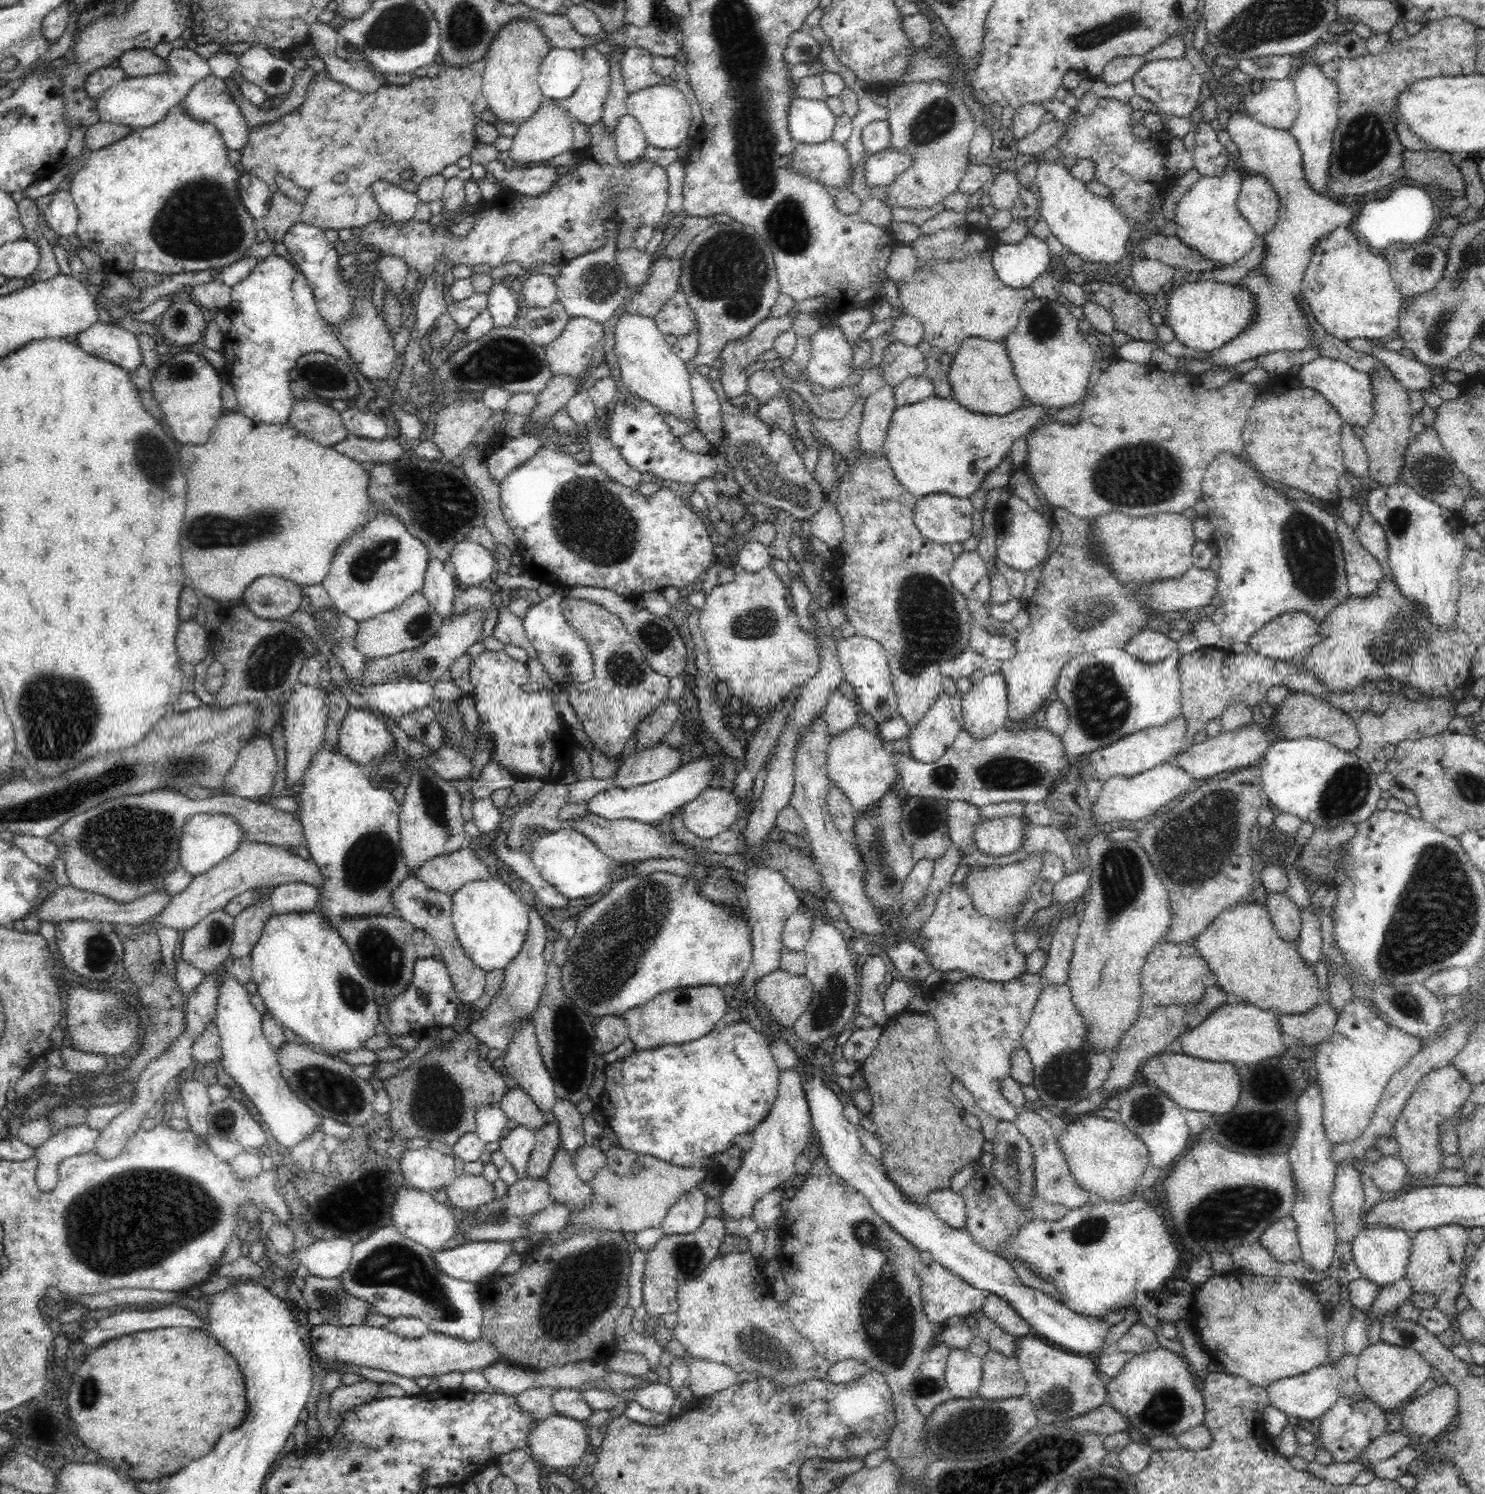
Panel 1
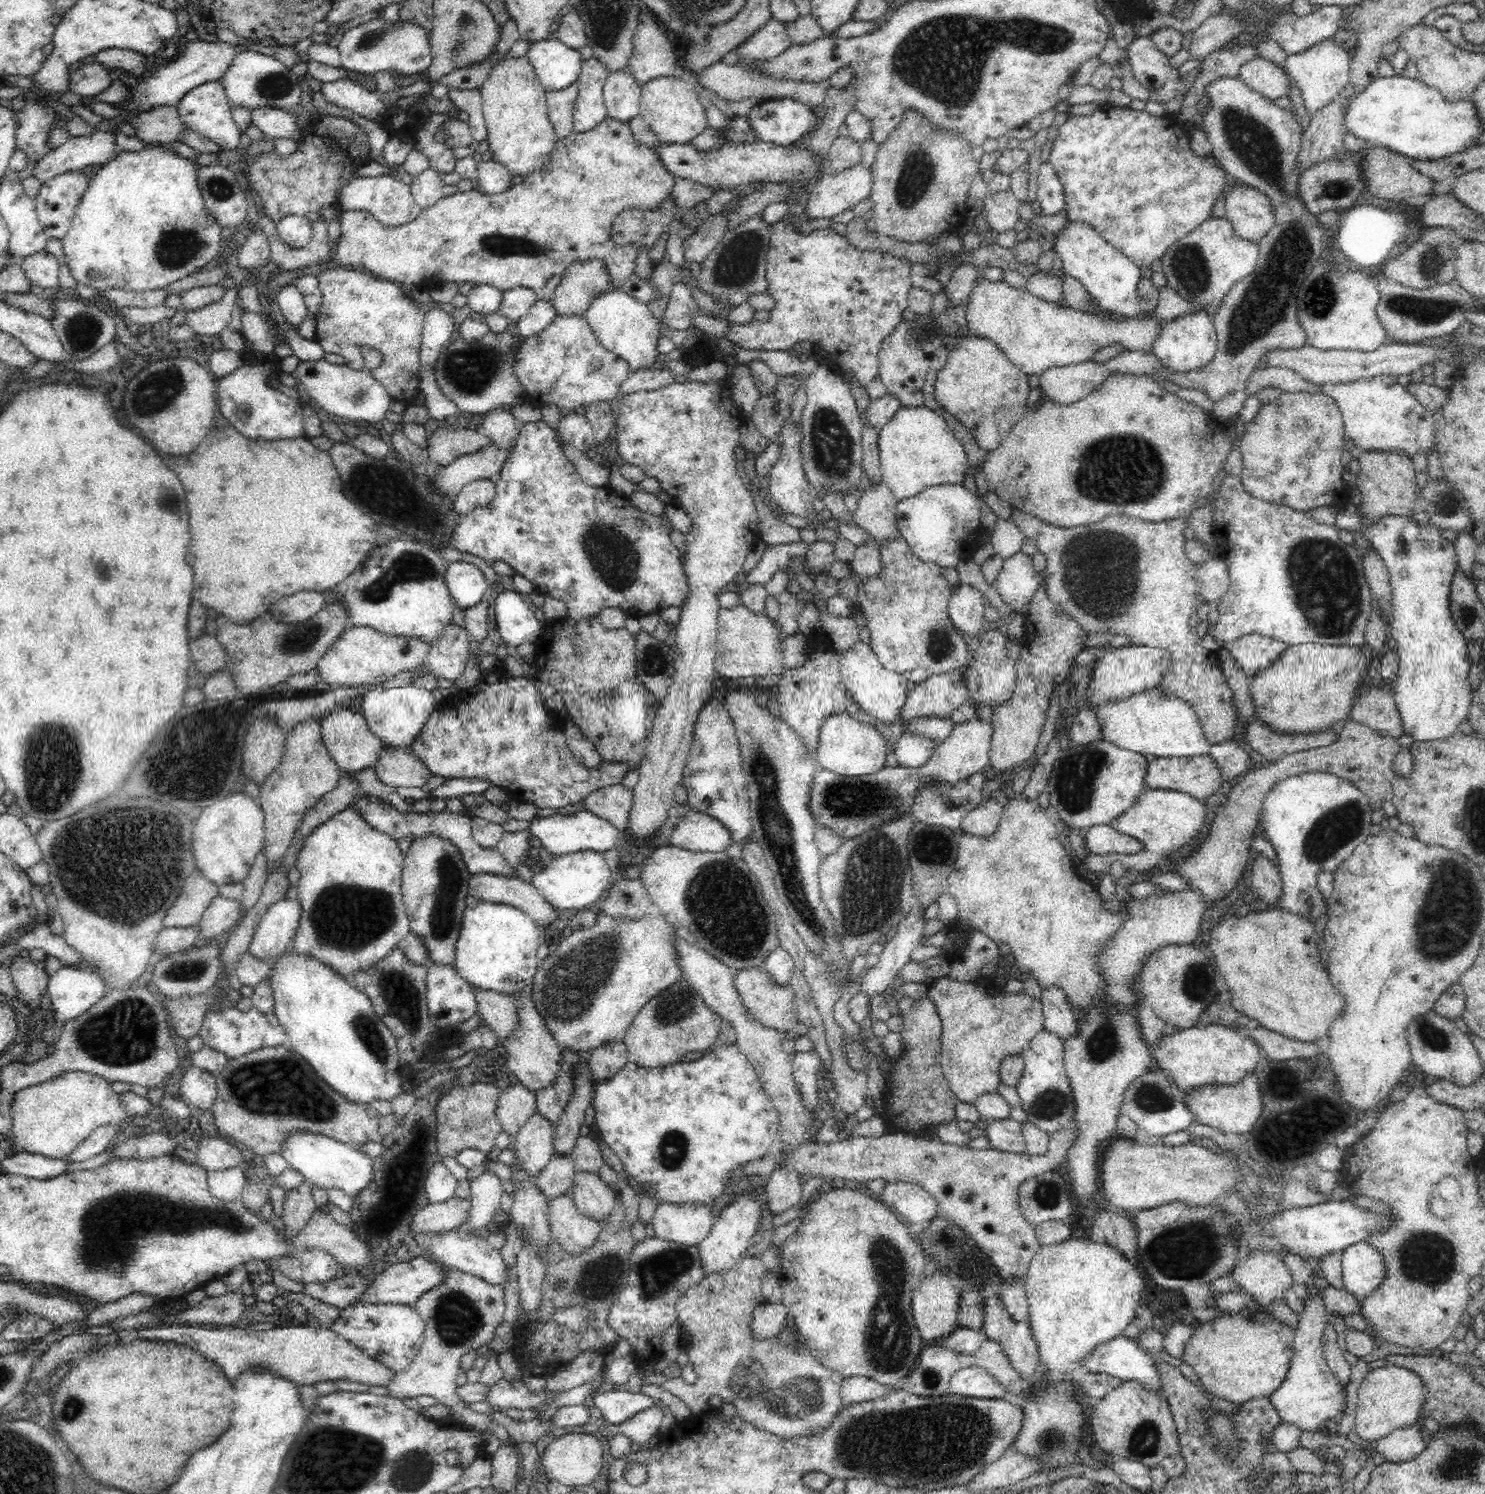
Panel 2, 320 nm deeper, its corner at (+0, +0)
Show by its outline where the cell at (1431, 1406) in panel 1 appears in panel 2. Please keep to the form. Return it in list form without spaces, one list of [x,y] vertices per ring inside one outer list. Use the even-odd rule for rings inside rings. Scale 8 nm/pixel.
[[[1418,1424],[1408,1428],[1398,1429],[1388,1434],[1388,1436],[1378,1439],[1372,1446],[1385,1459],[1384,1462],[1403,1463],[1411,1461],[1420,1456],[1426,1448],[1423,1437],[1423,1429]]]

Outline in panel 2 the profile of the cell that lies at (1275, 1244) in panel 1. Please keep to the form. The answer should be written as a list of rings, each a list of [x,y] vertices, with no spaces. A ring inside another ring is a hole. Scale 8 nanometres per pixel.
[[[1252,1251],[1229,1278],[1265,1312],[1294,1284],[1282,1257],[1272,1251]]]

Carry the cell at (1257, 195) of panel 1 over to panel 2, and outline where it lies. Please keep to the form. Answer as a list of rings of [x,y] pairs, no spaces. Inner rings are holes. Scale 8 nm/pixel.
[[[1246,185],[1235,186],[1233,190],[1227,191],[1225,212],[1236,236],[1257,245],[1275,223],[1270,198],[1256,188]]]

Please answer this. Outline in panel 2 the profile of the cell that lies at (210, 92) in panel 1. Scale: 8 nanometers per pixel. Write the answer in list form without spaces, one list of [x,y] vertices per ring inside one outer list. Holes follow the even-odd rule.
[[[204,81],[200,86],[186,92],[177,104],[177,111],[182,123],[188,129],[215,142],[221,150],[232,150],[238,146],[241,133],[239,127],[232,120],[231,106],[226,99],[224,87],[219,81]]]

